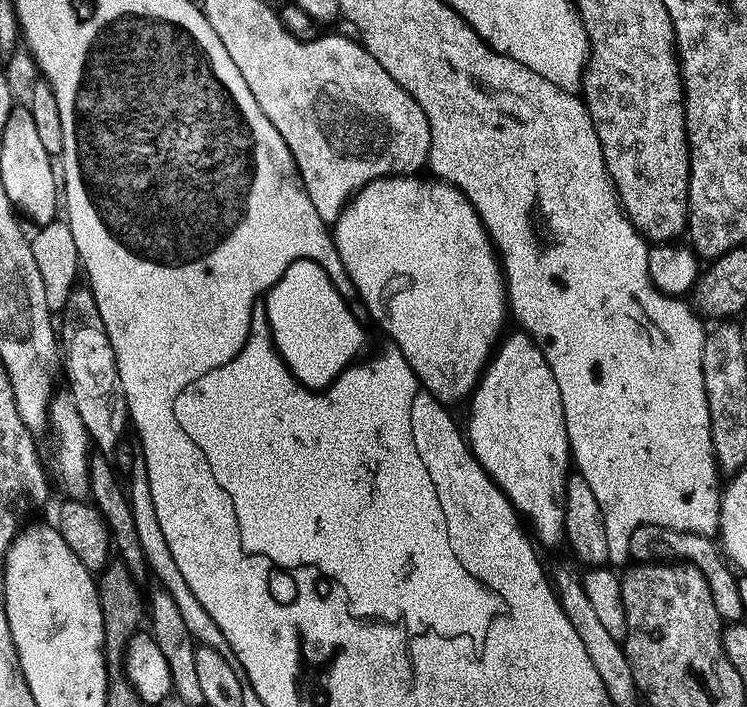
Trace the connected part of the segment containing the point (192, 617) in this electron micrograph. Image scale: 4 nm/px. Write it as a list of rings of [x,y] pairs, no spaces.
[[[136,458],[132,464],[132,473],[126,476],[126,491],[128,501],[134,514],[134,526],[138,526],[138,542],[142,542],[144,556],[148,559],[148,567],[154,576],[157,576],[159,583],[167,589],[168,593],[178,602],[178,611],[182,613],[182,619],[186,621],[186,626],[190,634],[199,642],[208,648],[216,648],[230,666],[234,666],[236,672],[242,673],[242,662],[230,650],[230,642],[226,642],[226,634],[218,630],[218,622],[206,614],[206,606],[194,598],[194,590],[186,586],[186,578],[182,578],[182,570],[178,570],[178,562],[174,562],[174,554],[170,554],[170,546],[166,546],[166,538],[162,535],[162,526],[158,523],[158,514],[154,514],[154,498],[150,498],[150,478],[146,474],[146,462],[142,458]]]

